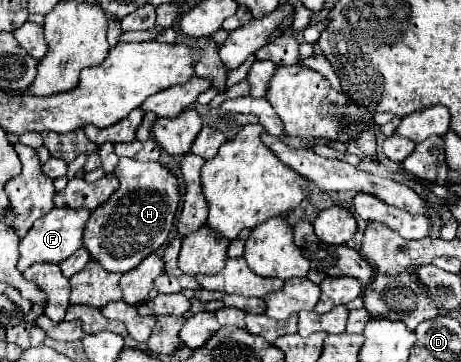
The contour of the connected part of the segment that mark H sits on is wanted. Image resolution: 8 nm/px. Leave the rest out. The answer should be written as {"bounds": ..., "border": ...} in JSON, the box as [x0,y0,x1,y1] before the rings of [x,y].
{"bounds":[84,157,180,273],"border":[[[124,157],[116,167],[116,177],[120,187],[106,203],[92,211],[86,223],[84,247],[90,259],[100,263],[106,271],[128,273],[166,243],[178,209],[180,191],[176,177],[160,163],[142,163]]]}

